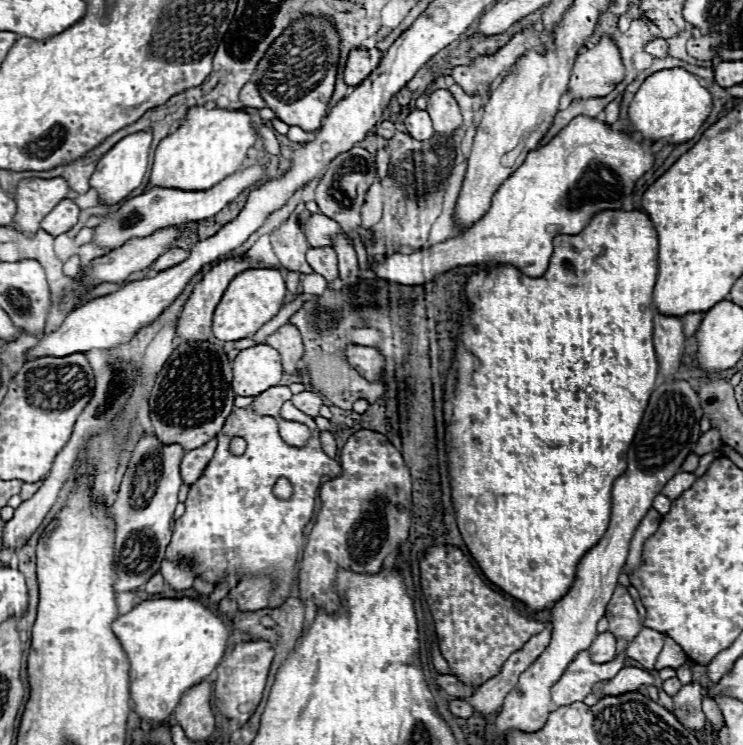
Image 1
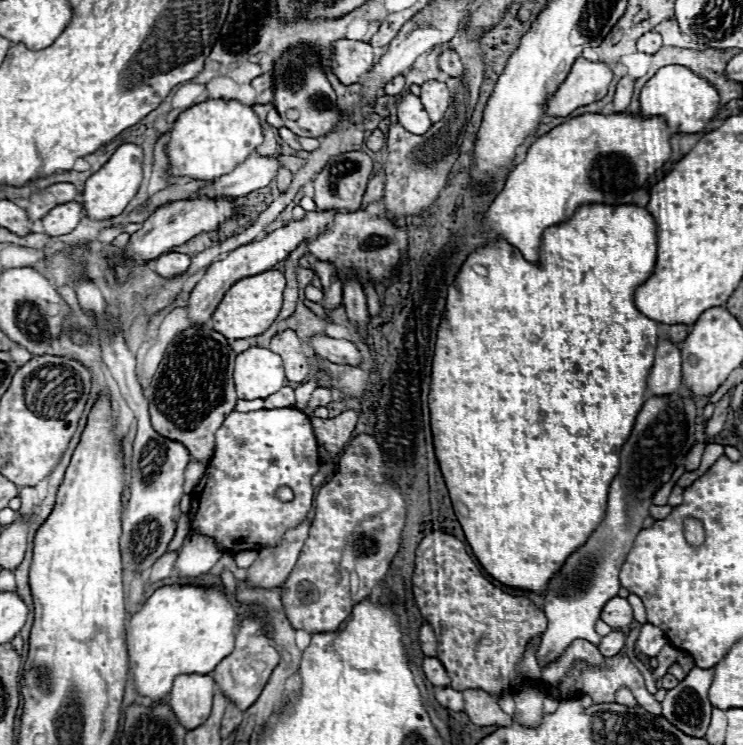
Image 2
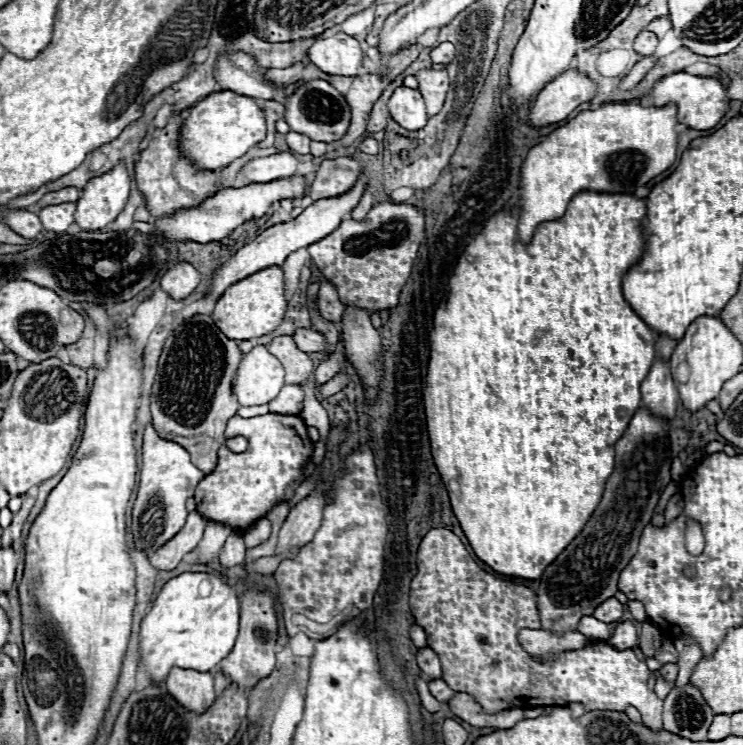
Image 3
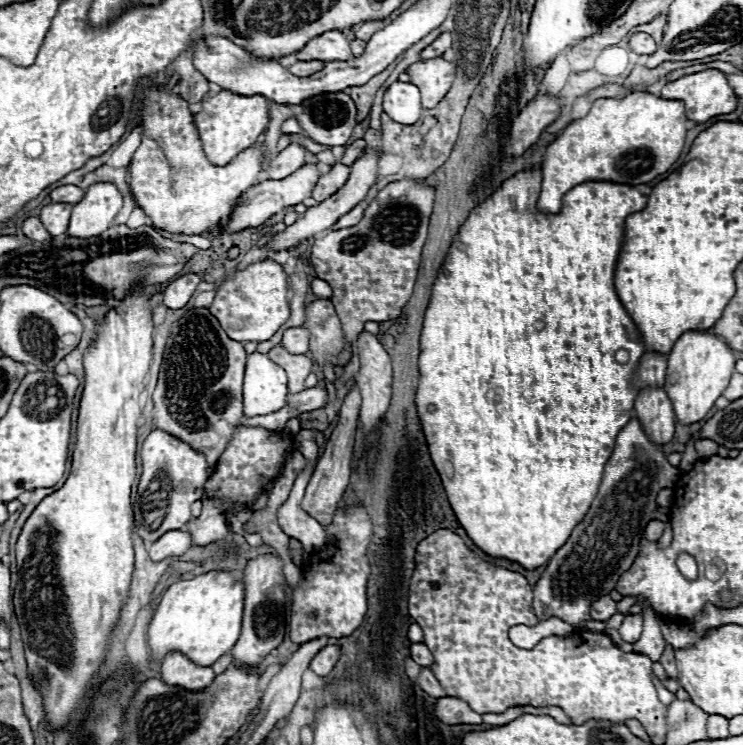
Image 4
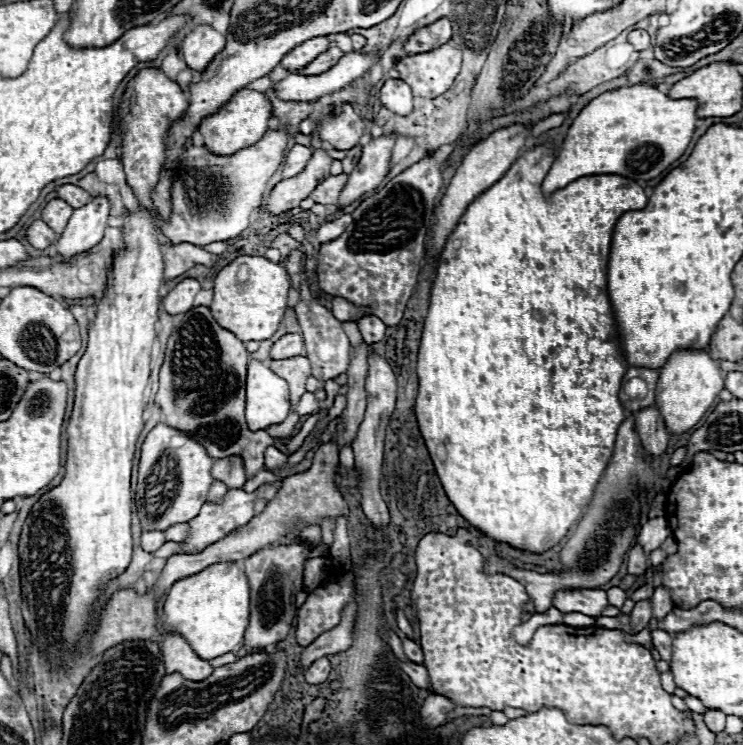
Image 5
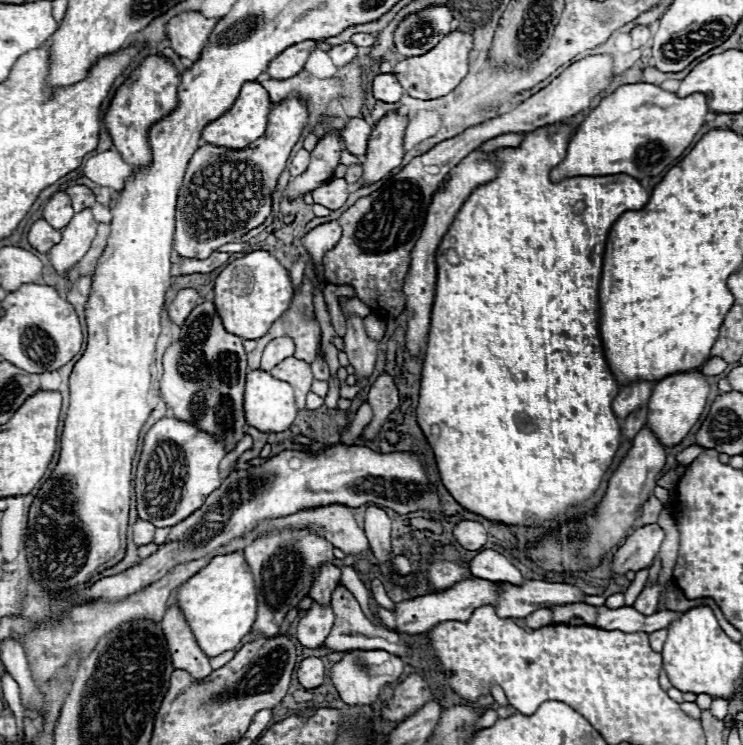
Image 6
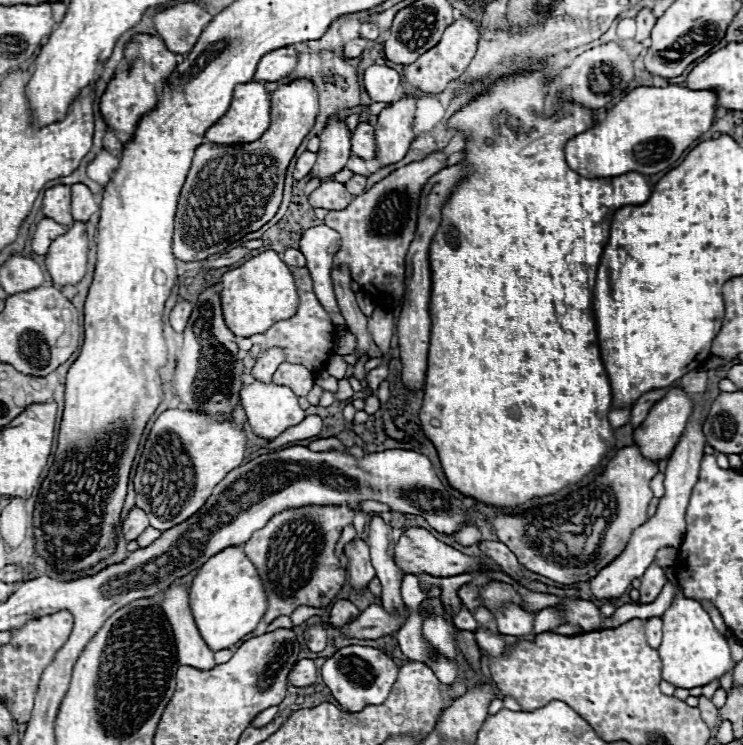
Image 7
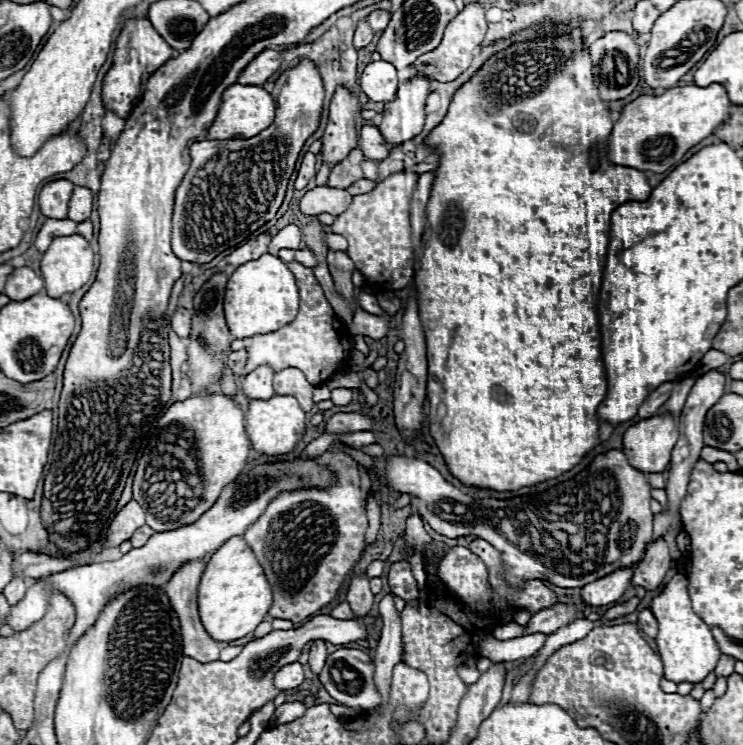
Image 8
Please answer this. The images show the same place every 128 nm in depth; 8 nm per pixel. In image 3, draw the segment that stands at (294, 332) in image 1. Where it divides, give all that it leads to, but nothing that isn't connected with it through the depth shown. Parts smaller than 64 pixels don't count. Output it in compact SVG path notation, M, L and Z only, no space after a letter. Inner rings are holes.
M276 336L268 344L268 350L282 362L286 370L286 384L304 384L310 378L314 370L312 360L306 352L298 350L292 336Z

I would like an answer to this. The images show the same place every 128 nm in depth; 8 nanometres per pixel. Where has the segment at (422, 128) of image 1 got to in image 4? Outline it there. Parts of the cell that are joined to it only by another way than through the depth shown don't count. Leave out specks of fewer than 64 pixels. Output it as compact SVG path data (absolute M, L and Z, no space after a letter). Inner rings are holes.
M394 82L384 94L384 112L398 124L416 124L422 114L420 90L408 82Z

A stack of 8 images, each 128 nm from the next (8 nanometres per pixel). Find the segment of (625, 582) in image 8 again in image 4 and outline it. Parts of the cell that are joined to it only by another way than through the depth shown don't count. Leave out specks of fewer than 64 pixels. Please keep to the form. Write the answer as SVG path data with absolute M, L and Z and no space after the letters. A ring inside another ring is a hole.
M650 520L650 524L647 524L646 530L644 530L644 538L648 540L658 540L664 532L664 522L660 520Z

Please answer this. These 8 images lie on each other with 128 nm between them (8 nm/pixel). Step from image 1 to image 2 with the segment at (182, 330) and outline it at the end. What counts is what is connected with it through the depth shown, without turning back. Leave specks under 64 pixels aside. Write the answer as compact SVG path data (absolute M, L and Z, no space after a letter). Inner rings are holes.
M314 210L314 212L308 212L304 220L300 222L290 222L288 226L284 228L278 228L270 234L266 234L262 240L258 242L250 242L246 246L240 246L236 250L232 250L230 254L226 254L222 260L216 260L208 266L208 270L204 272L202 280L194 286L192 294L190 294L190 300L188 300L188 318L190 318L190 324L192 326L202 326L208 322L208 318L214 314L214 310L218 308L220 300L224 298L226 290L240 278L246 278L246 276L254 276L254 274L260 274L260 272L266 272L270 270L276 262L280 260L286 260L288 254L302 242L302 240L312 240L314 236L318 236L322 232L322 228L326 228L326 224L334 218L336 210L326 210L326 212L320 212L320 210Z

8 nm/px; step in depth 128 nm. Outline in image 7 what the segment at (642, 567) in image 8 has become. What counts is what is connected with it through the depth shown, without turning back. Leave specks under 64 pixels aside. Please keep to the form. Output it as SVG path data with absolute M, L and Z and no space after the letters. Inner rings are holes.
M652 564L644 576L640 578L642 580L642 586L640 586L640 604L650 604L656 600L656 596L660 594L662 586L666 584L666 576L664 576L664 570L656 564Z

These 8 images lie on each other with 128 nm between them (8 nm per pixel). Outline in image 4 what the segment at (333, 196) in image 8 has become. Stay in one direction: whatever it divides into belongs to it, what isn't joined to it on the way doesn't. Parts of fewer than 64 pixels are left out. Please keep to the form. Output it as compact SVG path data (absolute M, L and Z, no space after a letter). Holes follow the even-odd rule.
M344 164L332 166L330 172L326 172L326 174L322 174L318 178L318 182L316 182L314 190L312 190L312 198L318 200L318 202L326 200L328 196L338 192L346 184L348 176L350 176L350 166L344 166Z

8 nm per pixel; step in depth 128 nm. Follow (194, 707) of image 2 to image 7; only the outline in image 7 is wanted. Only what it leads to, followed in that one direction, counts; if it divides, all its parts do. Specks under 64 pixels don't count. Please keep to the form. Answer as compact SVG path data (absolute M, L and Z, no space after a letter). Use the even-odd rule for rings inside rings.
M176 582L164 594L162 610L172 626L176 650L178 650L178 664L192 666L198 670L214 668L214 652L202 640L196 622L190 612L188 604L188 588L182 582Z

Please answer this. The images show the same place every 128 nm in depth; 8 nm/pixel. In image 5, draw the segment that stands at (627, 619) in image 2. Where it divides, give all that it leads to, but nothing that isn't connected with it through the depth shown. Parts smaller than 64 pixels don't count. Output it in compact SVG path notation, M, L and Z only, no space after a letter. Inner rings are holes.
M582 590L582 592L556 592L554 606L560 612L586 612L586 616L602 616L602 610L608 606L604 590Z

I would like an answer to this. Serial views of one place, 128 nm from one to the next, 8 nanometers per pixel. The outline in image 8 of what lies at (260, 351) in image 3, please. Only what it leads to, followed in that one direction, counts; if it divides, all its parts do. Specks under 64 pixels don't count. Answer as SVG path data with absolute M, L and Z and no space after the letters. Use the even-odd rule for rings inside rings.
M274 394L268 400L250 400L246 412L246 432L250 436L252 446L268 456L288 454L298 440L304 436L306 430L306 412L300 408L294 396L280 396Z

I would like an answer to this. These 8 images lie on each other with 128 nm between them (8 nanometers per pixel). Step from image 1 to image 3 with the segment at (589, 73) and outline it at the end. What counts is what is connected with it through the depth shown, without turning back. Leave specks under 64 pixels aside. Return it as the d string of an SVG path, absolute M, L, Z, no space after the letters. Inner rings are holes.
M572 68L546 84L546 88L536 96L528 114L528 124L548 126L562 122L578 104L590 102L596 92L596 82L586 72Z

